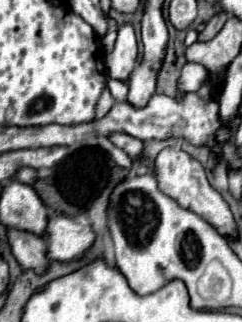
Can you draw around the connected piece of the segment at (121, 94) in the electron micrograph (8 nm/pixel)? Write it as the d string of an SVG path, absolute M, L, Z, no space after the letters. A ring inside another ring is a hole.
M131 77L119 81L119 79L109 79L109 91L117 101L125 101L127 99L127 85L129 85Z

